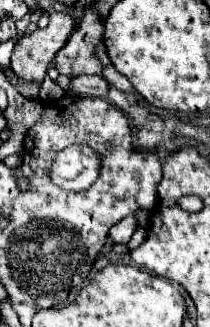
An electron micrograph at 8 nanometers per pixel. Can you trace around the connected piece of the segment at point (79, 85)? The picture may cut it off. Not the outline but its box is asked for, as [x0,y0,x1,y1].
[70,75,108,97]

